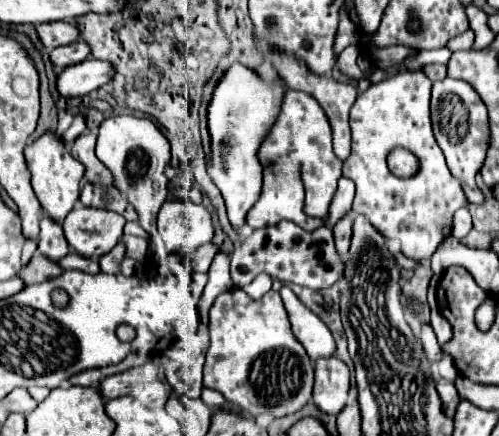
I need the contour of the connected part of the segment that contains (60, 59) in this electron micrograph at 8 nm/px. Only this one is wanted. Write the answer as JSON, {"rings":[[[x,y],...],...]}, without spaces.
{"rings":[[[75,41],[71,45],[63,45],[51,51],[51,61],[55,65],[55,73],[61,73],[69,65],[77,65],[89,57],[91,47],[85,41]]]}

